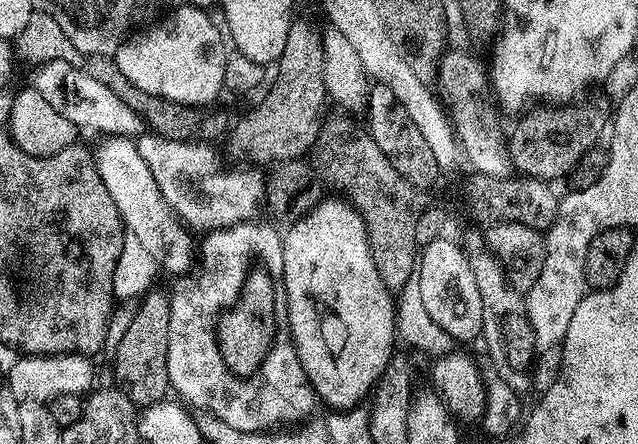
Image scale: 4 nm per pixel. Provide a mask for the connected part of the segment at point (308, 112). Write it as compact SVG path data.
M292 22L290 33L286 33L286 49L282 49L276 69L276 80L264 100L237 121L232 133L233 145L256 165L285 163L307 156L307 151L317 146L326 122L324 106L330 103L324 84L324 39L314 24Z

